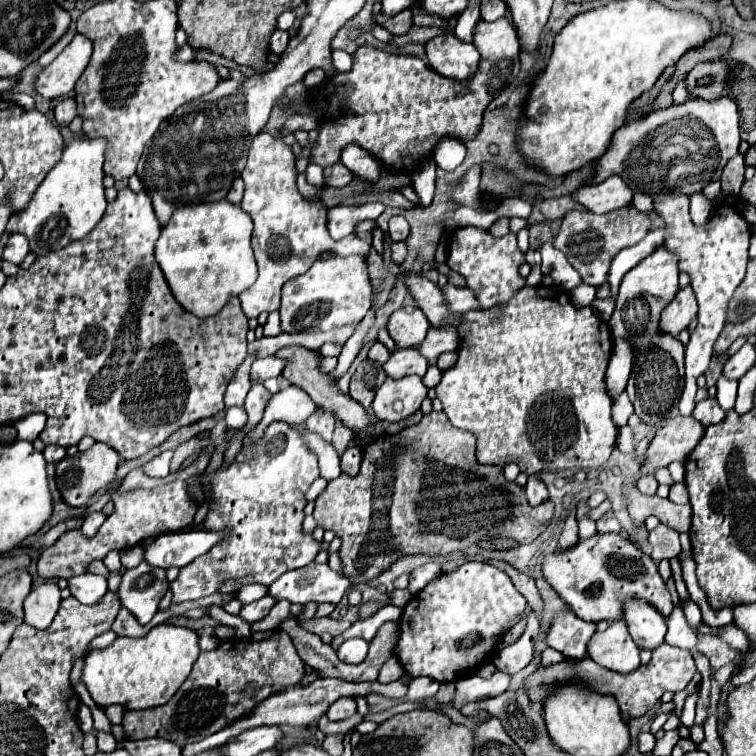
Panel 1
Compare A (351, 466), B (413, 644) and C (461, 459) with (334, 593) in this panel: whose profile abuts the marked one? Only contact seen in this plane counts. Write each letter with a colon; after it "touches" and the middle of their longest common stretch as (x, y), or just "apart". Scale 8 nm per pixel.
A: apart
B: apart
C: touches (347, 577)

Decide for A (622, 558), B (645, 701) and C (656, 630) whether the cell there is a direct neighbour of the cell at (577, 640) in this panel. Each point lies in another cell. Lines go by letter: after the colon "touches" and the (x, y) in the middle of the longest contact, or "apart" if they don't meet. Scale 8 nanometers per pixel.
A: touches (579, 616)
B: touches (575, 659)
C: apart

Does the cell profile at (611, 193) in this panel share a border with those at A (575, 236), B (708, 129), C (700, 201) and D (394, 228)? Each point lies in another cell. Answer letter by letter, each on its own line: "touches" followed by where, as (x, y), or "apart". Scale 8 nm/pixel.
A: touches (604, 212)
B: touches (610, 176)
C: apart
D: apart

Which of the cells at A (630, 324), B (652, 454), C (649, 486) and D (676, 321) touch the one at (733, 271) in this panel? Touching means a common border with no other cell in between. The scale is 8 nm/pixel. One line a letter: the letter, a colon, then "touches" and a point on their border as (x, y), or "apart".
A: touches (683, 379)
B: touches (683, 415)
C: apart
D: touches (695, 298)

